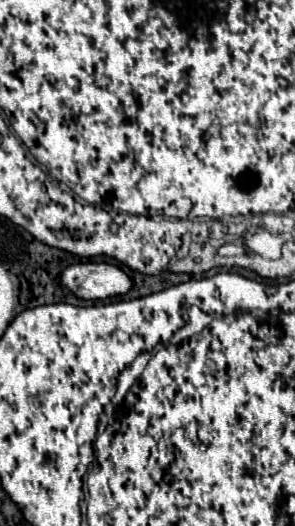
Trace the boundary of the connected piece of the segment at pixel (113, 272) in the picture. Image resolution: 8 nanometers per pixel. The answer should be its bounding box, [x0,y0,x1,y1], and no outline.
[58,264,132,300]

